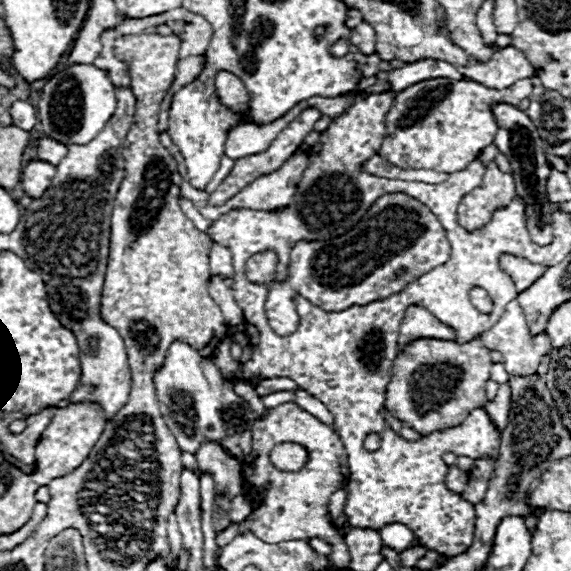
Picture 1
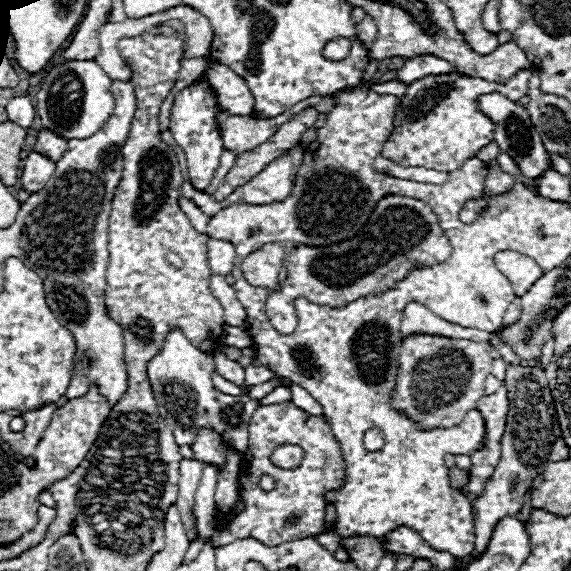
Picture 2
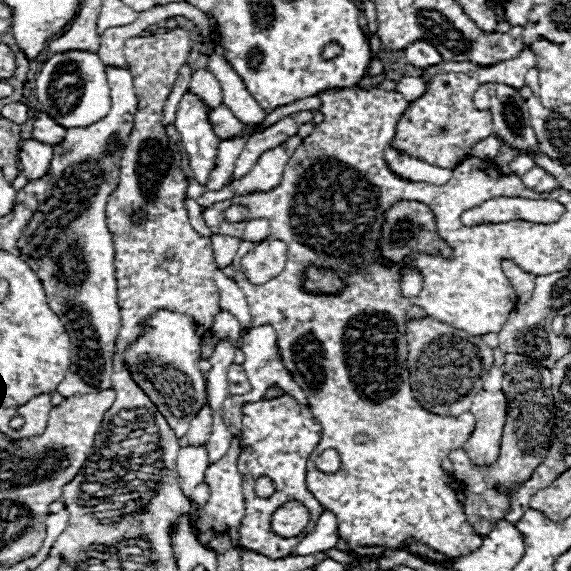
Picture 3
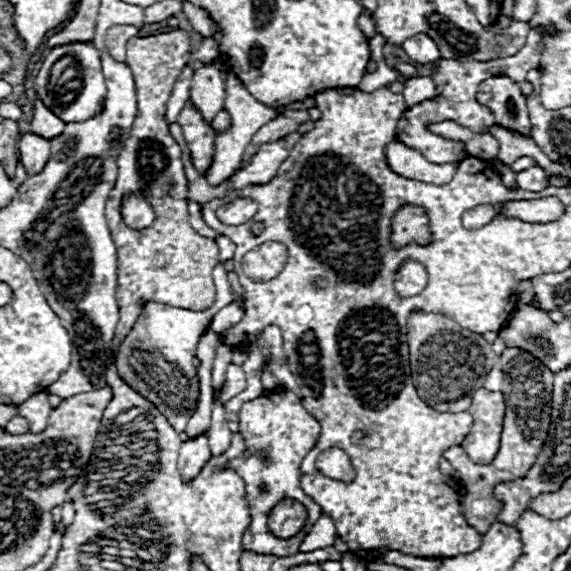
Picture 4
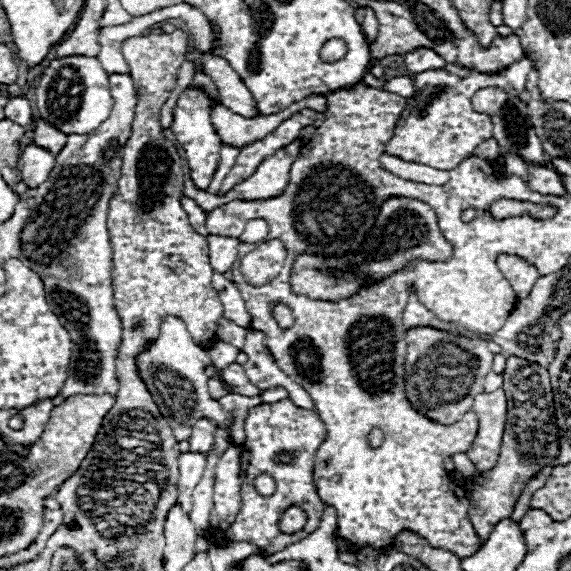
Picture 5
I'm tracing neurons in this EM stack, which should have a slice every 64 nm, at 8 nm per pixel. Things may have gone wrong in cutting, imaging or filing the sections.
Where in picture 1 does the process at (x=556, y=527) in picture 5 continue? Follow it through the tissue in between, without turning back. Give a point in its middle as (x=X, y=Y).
(x=566, y=547)

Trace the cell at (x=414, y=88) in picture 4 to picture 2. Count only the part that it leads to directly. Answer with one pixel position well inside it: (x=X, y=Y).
(x=394, y=87)

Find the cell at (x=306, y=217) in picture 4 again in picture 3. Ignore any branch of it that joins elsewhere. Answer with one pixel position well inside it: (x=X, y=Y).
(x=391, y=489)

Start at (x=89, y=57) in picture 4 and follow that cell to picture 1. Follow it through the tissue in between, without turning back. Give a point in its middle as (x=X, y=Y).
(x=75, y=106)

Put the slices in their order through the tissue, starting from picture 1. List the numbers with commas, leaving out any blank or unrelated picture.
1, 2, 5, 3, 4

